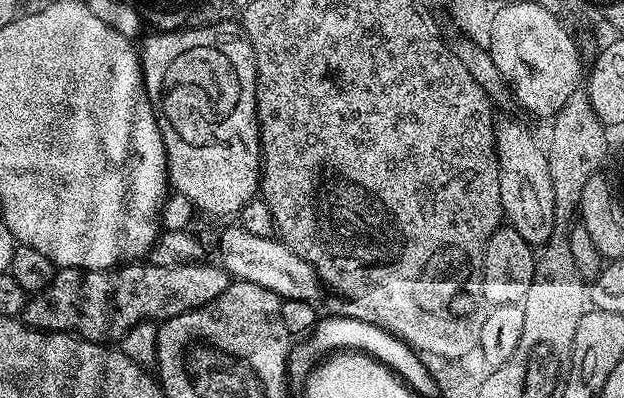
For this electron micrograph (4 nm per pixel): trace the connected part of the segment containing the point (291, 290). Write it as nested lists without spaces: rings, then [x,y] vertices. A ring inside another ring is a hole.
[[[234,227],[223,231],[218,241],[218,253],[222,256],[222,268],[231,278],[256,283],[287,301],[317,302],[320,290],[318,272],[307,261],[300,259],[300,255],[296,255],[296,251],[289,249],[281,239],[252,235],[245,233],[241,227]]]

